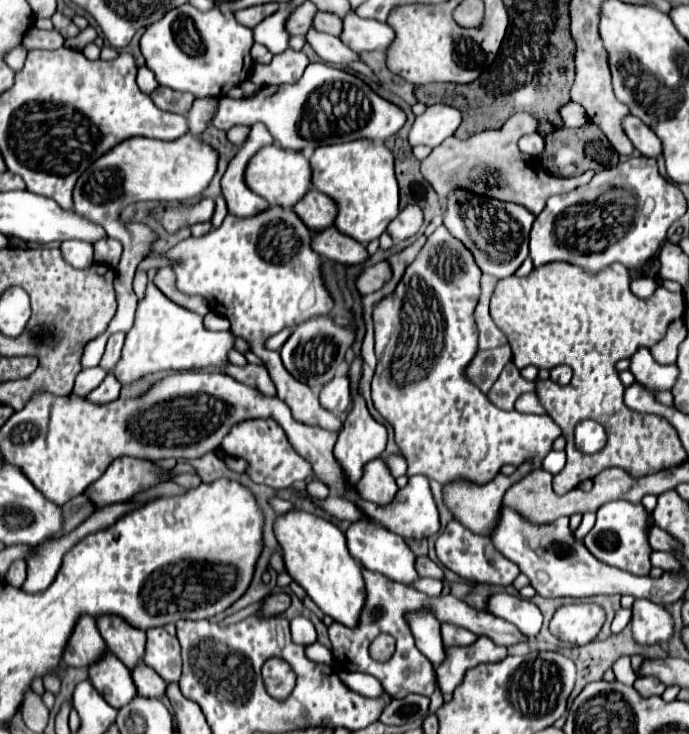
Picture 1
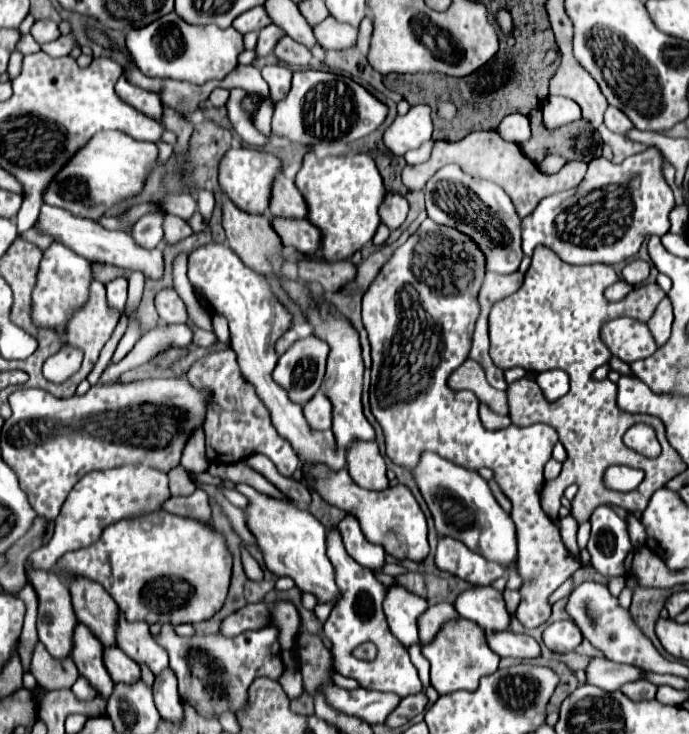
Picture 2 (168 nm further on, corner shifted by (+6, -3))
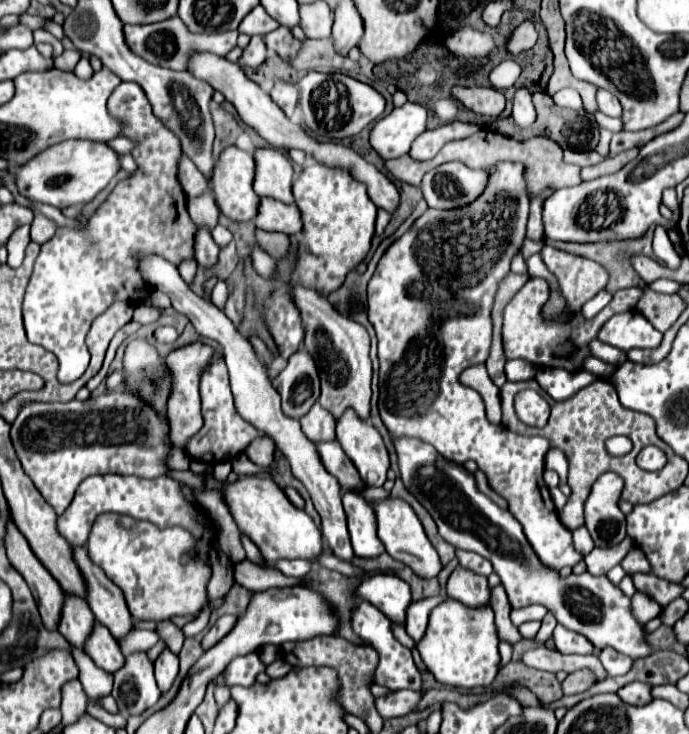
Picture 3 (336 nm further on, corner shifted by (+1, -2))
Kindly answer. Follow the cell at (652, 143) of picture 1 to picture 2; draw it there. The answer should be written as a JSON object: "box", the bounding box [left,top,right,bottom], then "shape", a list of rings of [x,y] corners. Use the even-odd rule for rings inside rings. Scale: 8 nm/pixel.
{"box":[605,107,633,137],"shape":[[[609,107],[607,109],[605,125],[607,125],[607,129],[611,129],[613,133],[619,133],[623,137],[627,137],[627,133],[633,129],[633,123],[617,107]]]}

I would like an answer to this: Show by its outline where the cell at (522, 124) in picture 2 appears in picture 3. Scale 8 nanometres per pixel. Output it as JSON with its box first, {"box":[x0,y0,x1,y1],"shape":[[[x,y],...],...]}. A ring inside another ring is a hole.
{"box":[512,88,536,128],"shape":[[[516,88],[512,118],[514,118],[514,122],[520,128],[526,128],[526,126],[530,126],[536,120],[536,112],[534,112],[534,104],[532,104],[532,94],[530,94],[528,88]]]}

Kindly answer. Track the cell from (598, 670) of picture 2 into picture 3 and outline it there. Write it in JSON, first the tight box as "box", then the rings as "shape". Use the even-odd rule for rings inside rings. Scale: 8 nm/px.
{"box":[562,670,594,694],"shape":[[[586,670],[582,672],[572,672],[566,676],[566,680],[562,682],[562,692],[564,694],[578,694],[578,692],[584,692],[588,690],[590,686],[594,684],[594,676]]]}

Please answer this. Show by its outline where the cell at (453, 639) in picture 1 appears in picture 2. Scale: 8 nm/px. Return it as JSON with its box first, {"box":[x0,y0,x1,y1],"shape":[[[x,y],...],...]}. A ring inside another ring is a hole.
{"box":[419,603,459,645],"shape":[[[439,603],[439,605],[431,605],[419,619],[419,637],[421,637],[421,643],[427,645],[435,639],[435,635],[441,631],[441,627],[447,623],[447,621],[457,621],[459,619],[459,613],[455,611],[453,605],[449,603]]]}

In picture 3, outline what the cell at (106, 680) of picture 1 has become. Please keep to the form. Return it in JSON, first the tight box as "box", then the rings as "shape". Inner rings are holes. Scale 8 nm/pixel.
{"box":[58,596,94,648],"shape":[[[66,596],[66,604],[62,608],[62,620],[58,624],[58,632],[70,644],[84,648],[84,642],[90,636],[92,626],[94,626],[94,614],[90,612],[86,600],[74,600],[74,596]]]}

